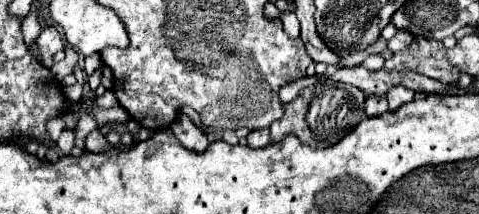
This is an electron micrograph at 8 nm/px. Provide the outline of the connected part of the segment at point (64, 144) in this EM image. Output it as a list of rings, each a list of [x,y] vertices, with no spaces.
[[[65,129],[63,135],[61,135],[61,139],[57,141],[57,147],[59,147],[59,151],[63,155],[69,155],[71,149],[73,149],[73,145],[75,145],[75,133],[71,129]]]

